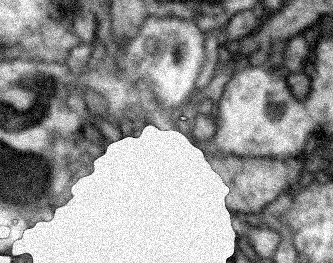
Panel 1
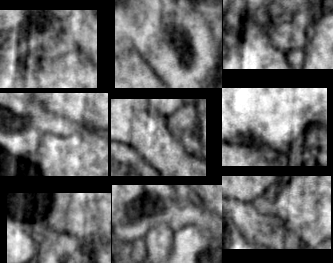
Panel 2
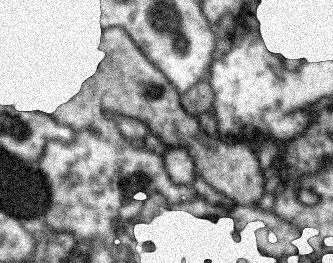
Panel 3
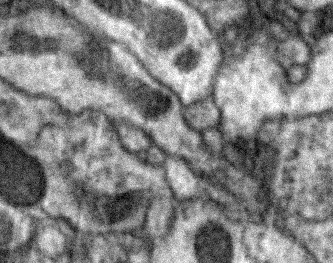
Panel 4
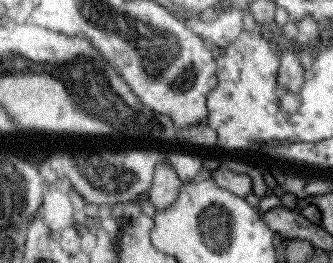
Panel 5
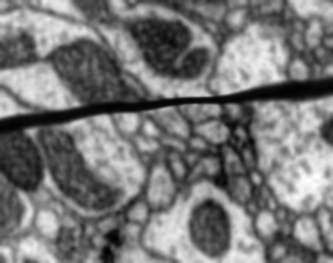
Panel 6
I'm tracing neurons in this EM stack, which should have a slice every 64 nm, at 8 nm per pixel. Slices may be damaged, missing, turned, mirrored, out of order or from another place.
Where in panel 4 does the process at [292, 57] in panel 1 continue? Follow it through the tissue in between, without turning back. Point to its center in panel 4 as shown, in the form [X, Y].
[308, 23]

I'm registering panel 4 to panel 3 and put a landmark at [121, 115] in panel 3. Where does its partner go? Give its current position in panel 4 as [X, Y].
[125, 128]

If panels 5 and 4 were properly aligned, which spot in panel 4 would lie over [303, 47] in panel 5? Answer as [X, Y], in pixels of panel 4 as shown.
[307, 30]

